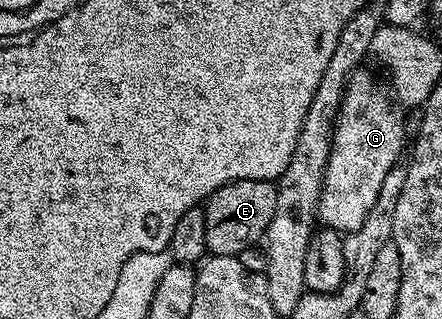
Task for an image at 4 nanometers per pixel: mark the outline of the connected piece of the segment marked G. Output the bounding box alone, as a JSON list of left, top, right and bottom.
[317,68,407,236]

